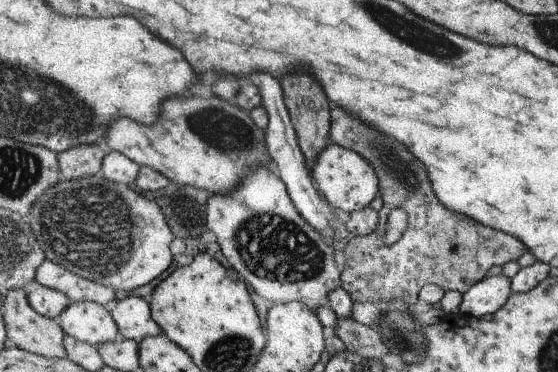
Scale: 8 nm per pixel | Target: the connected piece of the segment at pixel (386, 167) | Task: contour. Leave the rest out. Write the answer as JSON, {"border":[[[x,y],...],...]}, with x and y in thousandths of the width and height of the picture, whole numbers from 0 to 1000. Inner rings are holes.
{"border":[[[595,290],[591,371],[606,392],[643,411],[668,446],[677,465],[679,519],[686,532],[686,554],[679,565],[679,608],[674,618],[649,637],[629,634],[615,653],[620,710],[613,734],[613,769],[625,785],[633,812],[659,809],[672,820],[685,820],[688,812],[710,806],[713,815],[724,812],[728,820],[742,823],[749,812],[753,780],[763,763],[781,763],[796,782],[833,788],[857,763],[882,715],[900,715],[910,704],[927,702],[932,688],[948,677],[944,661],[939,661],[928,640],[898,618],[864,608],[853,591],[832,575],[817,575],[789,548],[789,538],[781,532],[774,511],[760,441],[742,414],[735,414],[720,382],[677,355],[674,344],[652,333],[645,317],[624,306],[613,290]],[[703,559],[720,559],[731,575],[731,613],[713,651],[703,661],[692,661],[688,634],[694,621],[695,575]]]}

